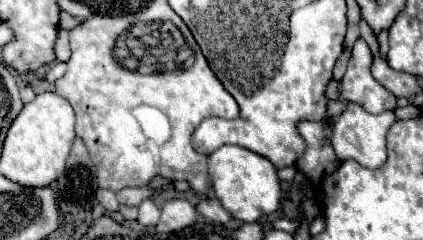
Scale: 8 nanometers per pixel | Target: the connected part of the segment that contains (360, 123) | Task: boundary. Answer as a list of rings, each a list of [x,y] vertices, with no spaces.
[[[346,104],[344,112],[336,118],[332,126],[332,146],[340,160],[356,160],[366,168],[380,168],[388,154],[386,154],[386,132],[396,122],[394,112],[382,112],[382,114],[370,114],[358,104]]]

